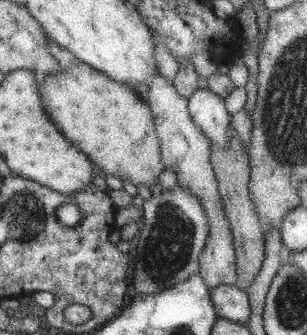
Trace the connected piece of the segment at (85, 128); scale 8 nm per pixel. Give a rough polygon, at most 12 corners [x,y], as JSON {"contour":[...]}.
{"contour":[[48,42],[42,109],[105,174],[155,190],[149,107]]}

